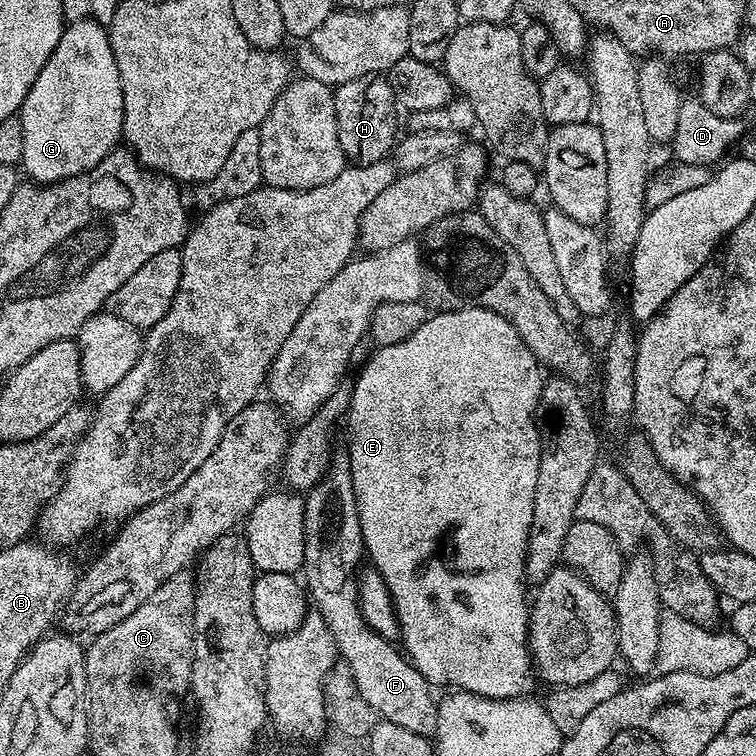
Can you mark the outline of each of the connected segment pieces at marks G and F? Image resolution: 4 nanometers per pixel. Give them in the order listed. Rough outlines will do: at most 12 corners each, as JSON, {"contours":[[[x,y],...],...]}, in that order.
{"contours":[[[73,20],[19,110],[22,172],[56,184],[121,143],[122,82]],[[347,451],[304,496],[303,583],[380,720],[436,731],[437,697],[370,630]]]}

